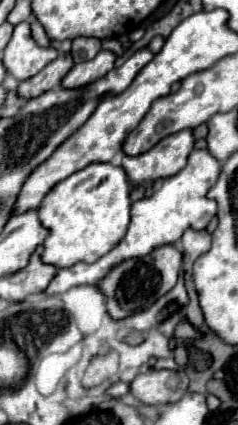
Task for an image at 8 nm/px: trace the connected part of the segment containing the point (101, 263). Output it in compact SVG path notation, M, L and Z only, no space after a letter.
M194 150L188 158L186 168L182 168L178 174L174 174L170 178L164 178L160 188L152 196L140 198L132 204L130 228L128 228L124 240L114 250L110 250L108 254L104 254L102 258L98 258L92 264L78 262L70 268L60 268L58 274L54 276L54 280L50 282L50 286L46 288L46 294L64 294L70 288L80 286L80 284L98 284L120 262L130 260L130 258L148 256L152 250L156 250L164 244L178 242L186 228L204 230L208 226L208 222L216 216L216 202L208 200L206 192L218 180L218 170L220 170L220 162L208 150Z

